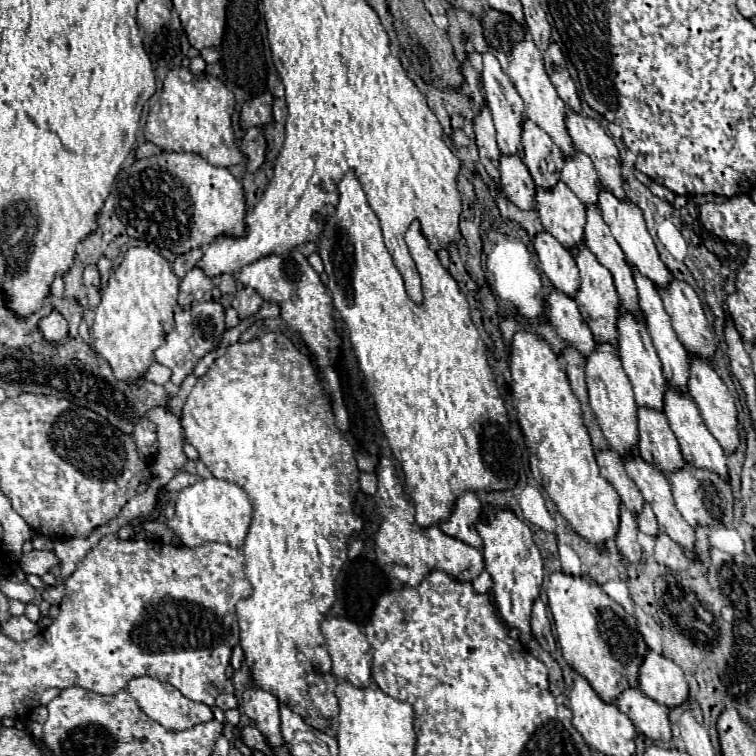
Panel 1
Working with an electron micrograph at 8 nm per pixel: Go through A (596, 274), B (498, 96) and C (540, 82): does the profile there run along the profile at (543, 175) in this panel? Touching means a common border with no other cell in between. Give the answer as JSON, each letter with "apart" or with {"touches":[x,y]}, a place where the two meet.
{"A":"apart","B":{"touches":[520,138]},"C":{"touches":[549,137]}}

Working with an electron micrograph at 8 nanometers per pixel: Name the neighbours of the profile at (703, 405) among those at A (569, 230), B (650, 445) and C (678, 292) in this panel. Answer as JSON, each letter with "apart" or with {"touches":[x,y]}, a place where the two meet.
{"A":"apart","B":"apart","C":{"touches":[699,357]}}

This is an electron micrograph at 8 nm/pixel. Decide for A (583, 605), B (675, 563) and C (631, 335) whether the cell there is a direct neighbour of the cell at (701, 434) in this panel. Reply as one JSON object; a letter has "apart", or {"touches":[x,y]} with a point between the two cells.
{"A":"apart","B":"apart","C":{"touches":[664,399]}}

